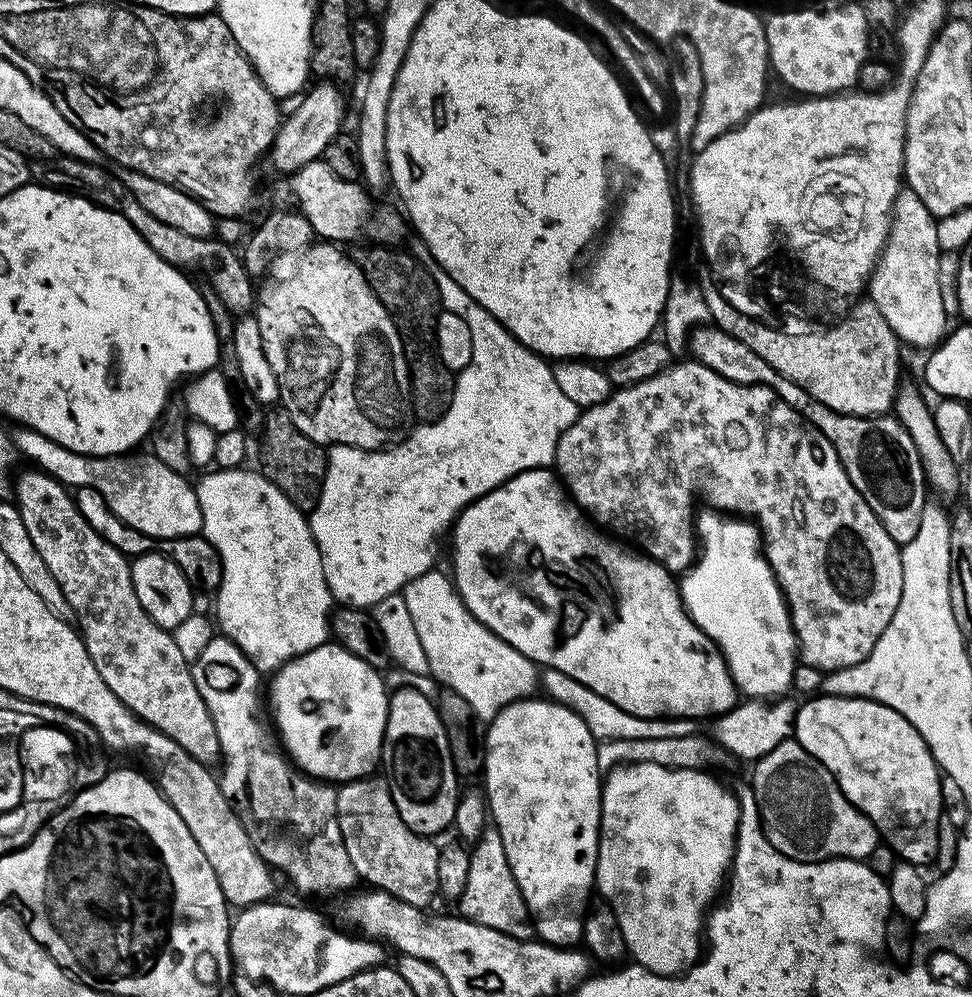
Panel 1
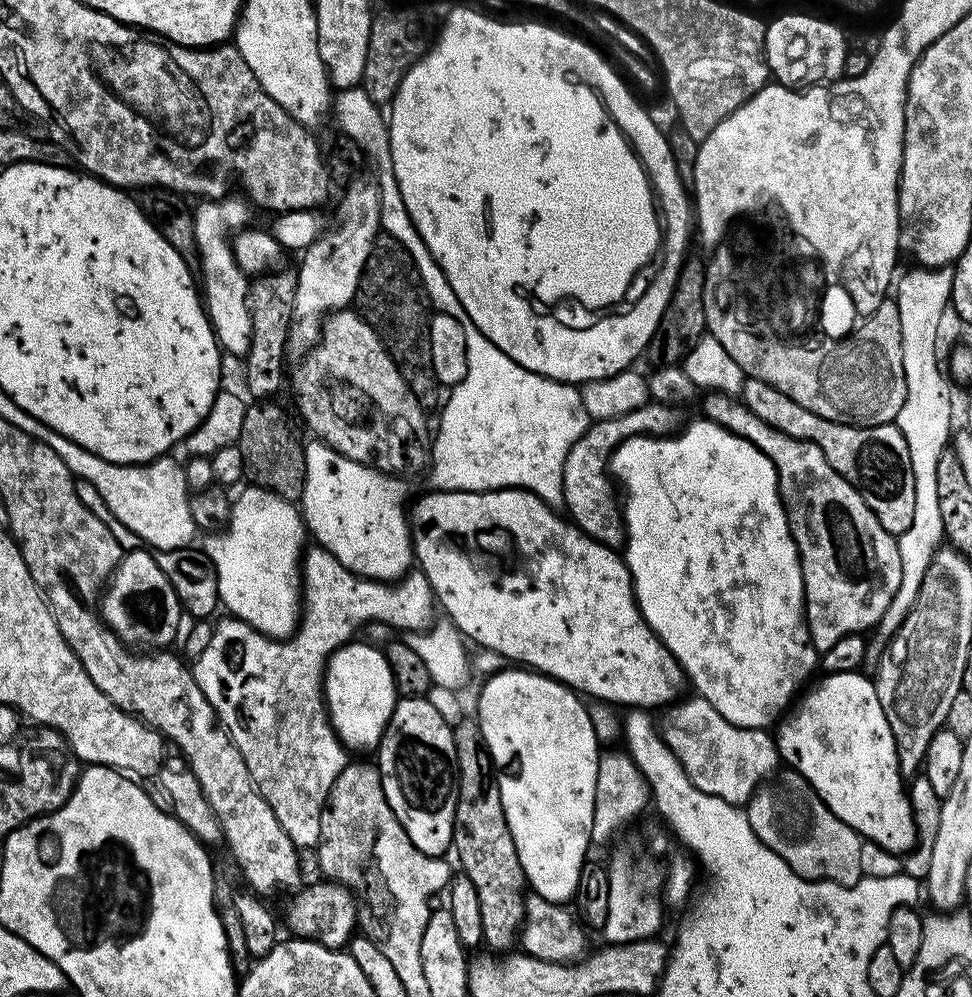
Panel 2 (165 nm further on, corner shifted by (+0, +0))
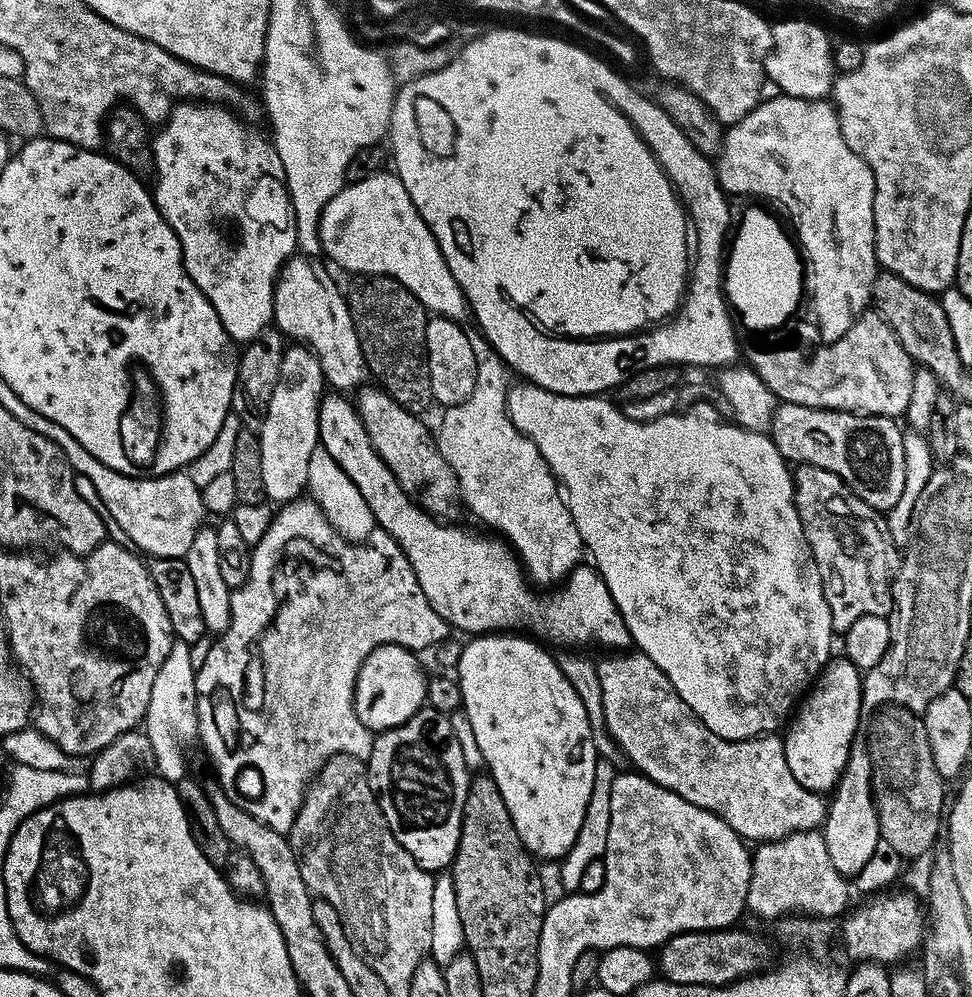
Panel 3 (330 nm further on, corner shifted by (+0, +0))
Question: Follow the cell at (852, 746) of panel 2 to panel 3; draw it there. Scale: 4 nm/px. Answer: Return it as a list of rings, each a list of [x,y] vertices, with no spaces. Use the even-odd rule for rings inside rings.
[[[840,658],[837,664],[825,664],[824,671],[814,681],[814,687],[795,709],[787,725],[788,733],[782,736],[786,766],[790,766],[790,774],[798,778],[803,788],[821,794],[831,793],[835,789],[847,766],[852,740],[861,727],[860,712],[863,708],[861,669],[855,668],[846,658]]]

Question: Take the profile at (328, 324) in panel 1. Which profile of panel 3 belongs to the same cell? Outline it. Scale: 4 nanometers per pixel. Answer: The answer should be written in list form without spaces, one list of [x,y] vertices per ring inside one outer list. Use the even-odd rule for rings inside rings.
[[[361,387],[355,393],[354,405],[374,450],[380,455],[382,462],[386,462],[394,478],[398,478],[402,490],[406,490],[406,494],[419,508],[429,512],[431,516],[448,522],[455,521],[460,508],[462,509],[460,483],[446,458],[442,458],[433,433],[432,436],[428,433],[427,426],[420,421],[423,419],[417,413],[394,402],[394,398],[383,388],[368,387]]]

